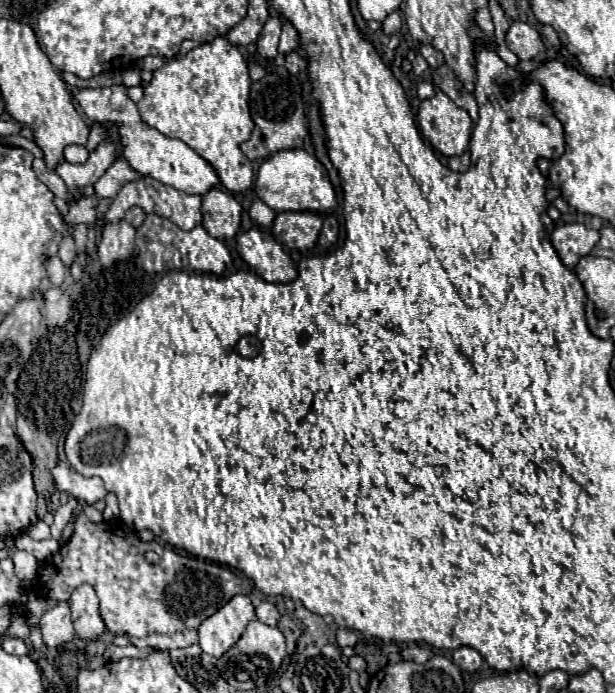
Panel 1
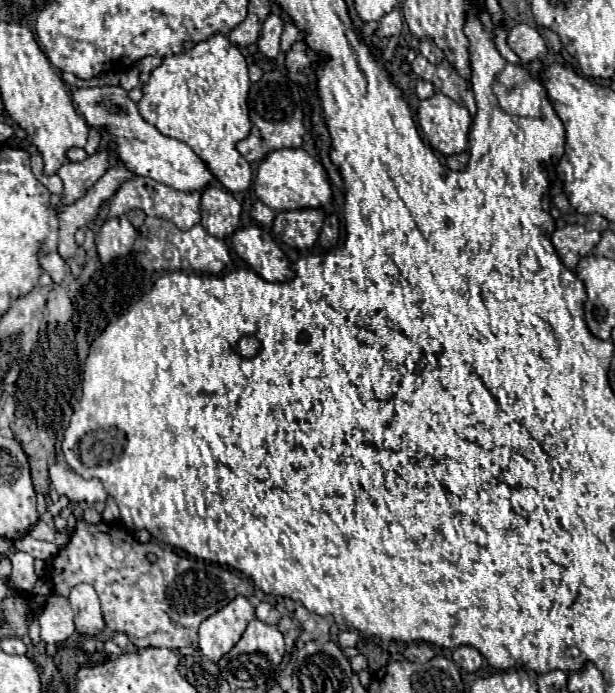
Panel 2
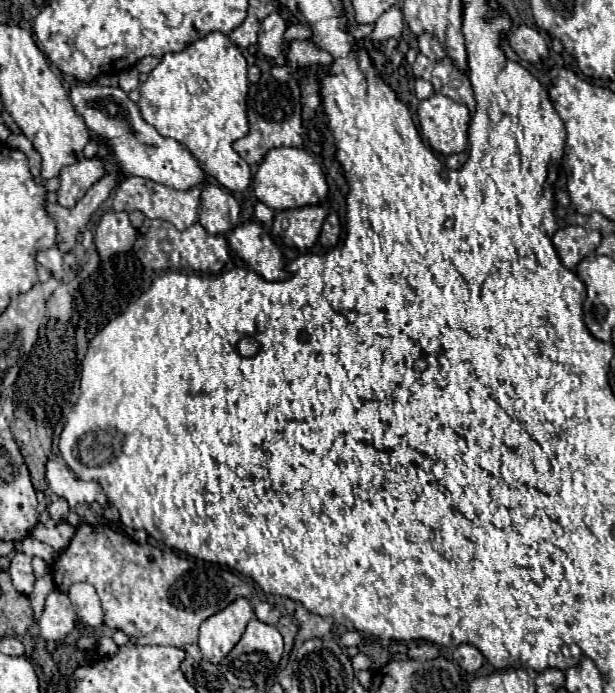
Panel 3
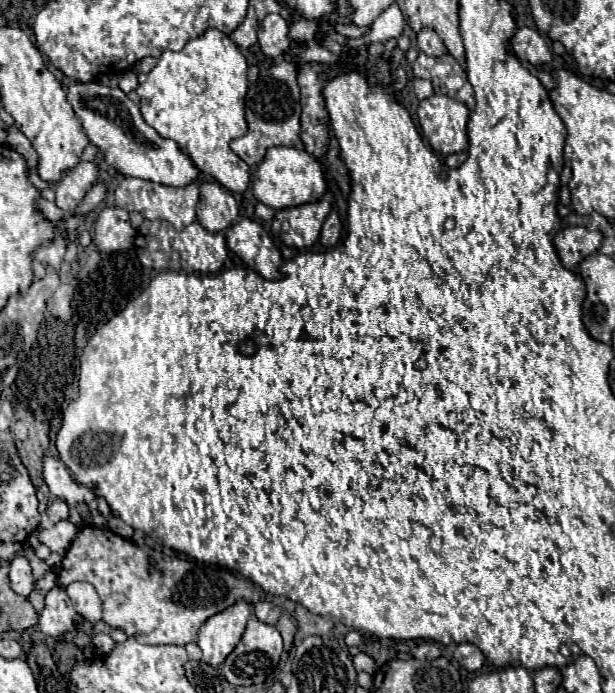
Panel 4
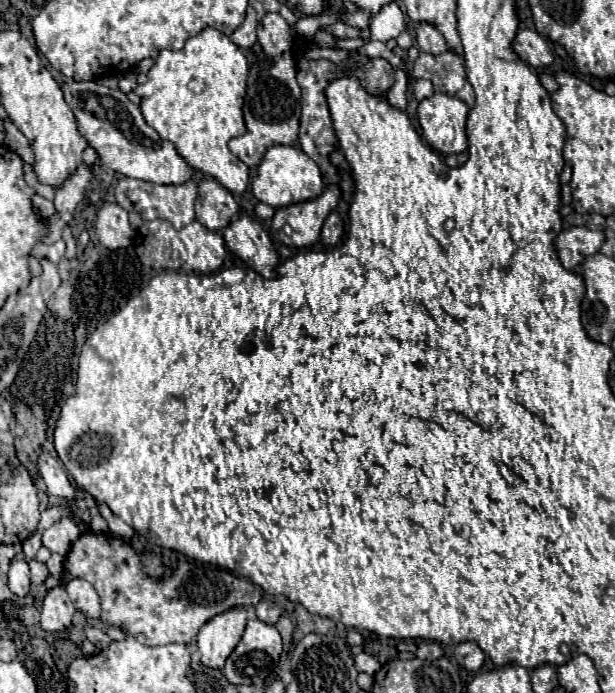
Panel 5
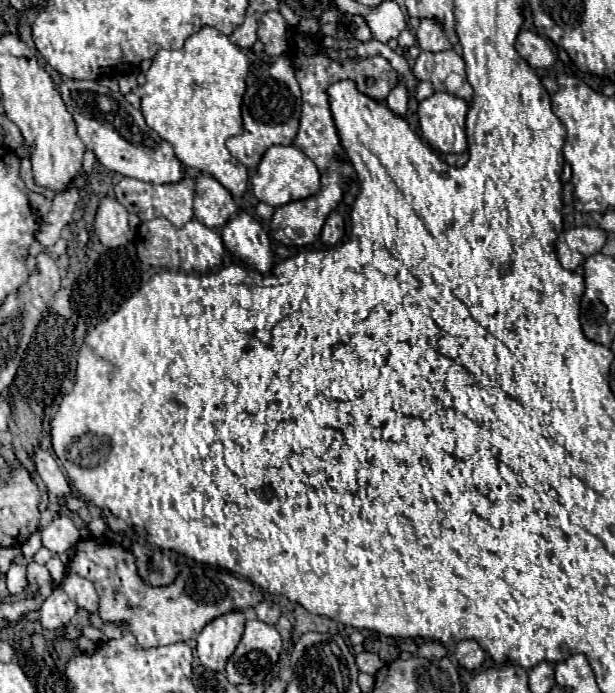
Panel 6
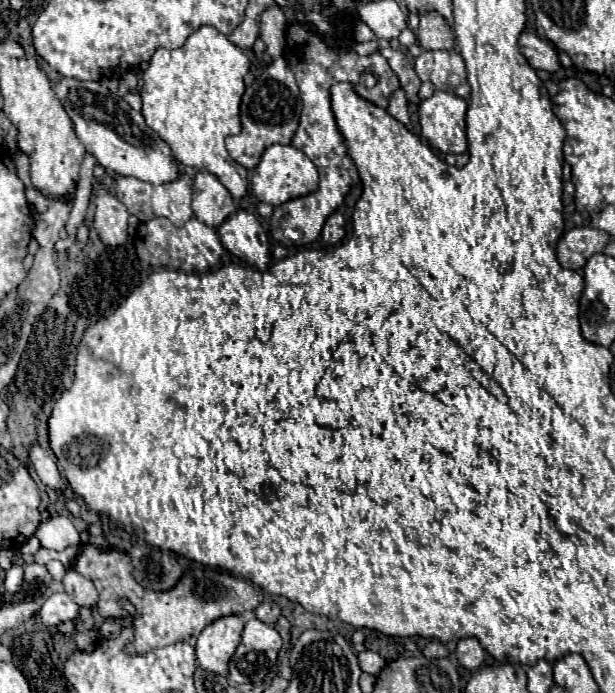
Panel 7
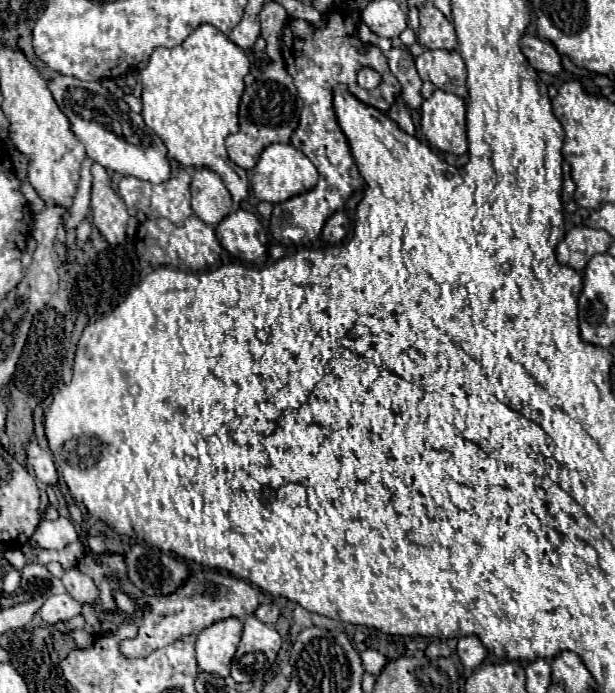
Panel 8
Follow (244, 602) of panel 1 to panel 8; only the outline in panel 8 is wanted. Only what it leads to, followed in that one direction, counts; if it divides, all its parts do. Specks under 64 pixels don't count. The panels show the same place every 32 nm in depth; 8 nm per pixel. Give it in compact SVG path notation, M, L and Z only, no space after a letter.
M224 618L204 628L196 640L196 660L204 672L228 676L230 660L242 636L240 618Z

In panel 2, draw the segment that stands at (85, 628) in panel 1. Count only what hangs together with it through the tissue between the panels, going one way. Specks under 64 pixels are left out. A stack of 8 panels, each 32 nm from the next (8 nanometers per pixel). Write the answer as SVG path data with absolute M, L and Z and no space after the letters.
M78 584L70 592L70 604L74 610L74 624L80 636L96 636L104 630L100 612L100 600L90 584Z

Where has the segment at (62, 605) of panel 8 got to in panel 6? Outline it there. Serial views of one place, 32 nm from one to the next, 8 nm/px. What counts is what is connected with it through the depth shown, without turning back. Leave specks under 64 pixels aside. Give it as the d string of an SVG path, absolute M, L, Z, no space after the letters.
M54 588L40 608L40 624L48 630L64 628L76 614L76 610L76 604L66 596L66 592L62 588Z

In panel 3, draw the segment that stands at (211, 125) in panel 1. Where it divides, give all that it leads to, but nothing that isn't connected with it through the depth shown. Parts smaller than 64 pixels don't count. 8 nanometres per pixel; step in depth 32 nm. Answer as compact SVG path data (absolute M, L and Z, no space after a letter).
M212 32L192 42L178 54L166 54L140 86L140 114L162 136L174 138L190 148L202 168L230 192L250 186L250 166L232 144L248 134L246 58L222 32Z

